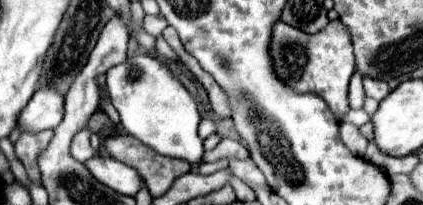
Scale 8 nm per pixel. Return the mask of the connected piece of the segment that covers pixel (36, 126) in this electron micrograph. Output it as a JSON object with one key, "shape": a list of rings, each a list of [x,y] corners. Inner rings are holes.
{"shape":[[[46,84],[36,90],[24,112],[20,114],[22,132],[40,132],[56,128],[64,118],[64,94],[58,92],[52,84]]]}

